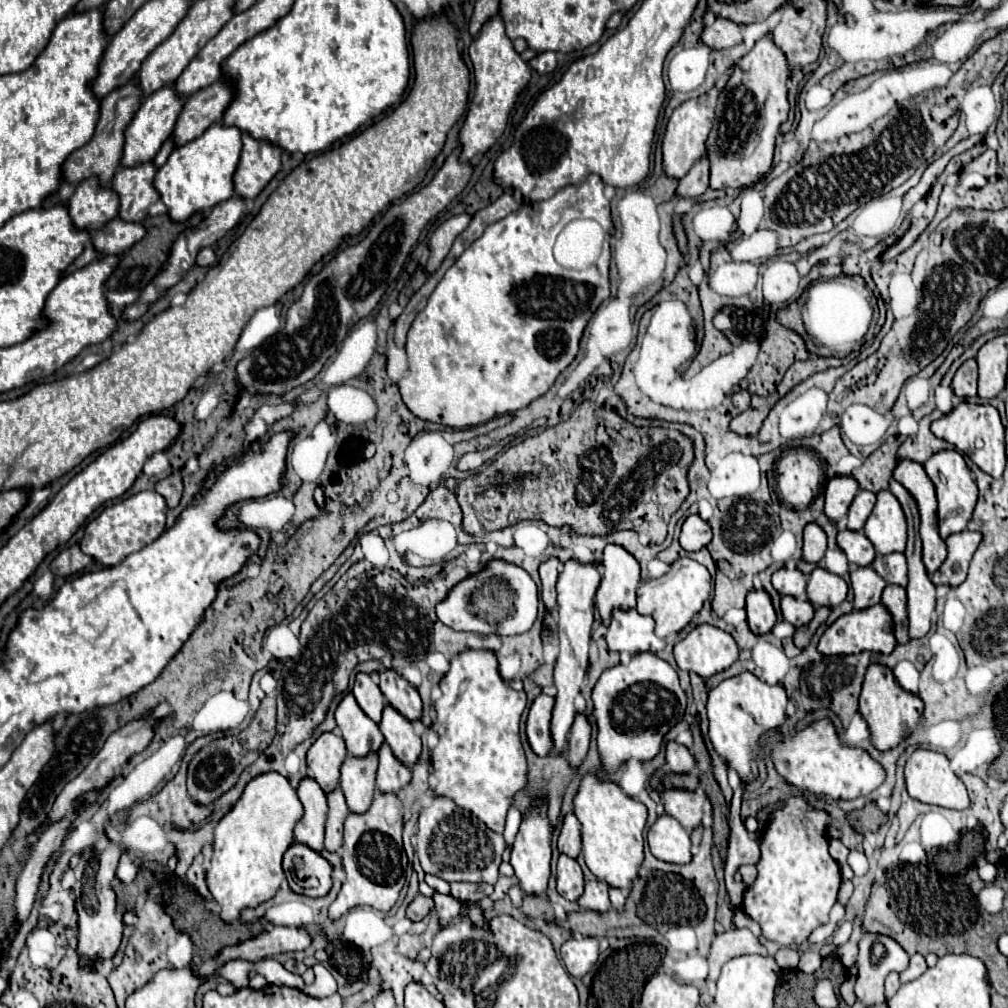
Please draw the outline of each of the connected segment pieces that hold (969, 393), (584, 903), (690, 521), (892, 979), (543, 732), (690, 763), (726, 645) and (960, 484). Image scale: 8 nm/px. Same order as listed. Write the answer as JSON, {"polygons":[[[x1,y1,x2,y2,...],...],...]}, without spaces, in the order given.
{"polygons":[[[967,359,953,377,953,391,959,397,975,397,977,395,977,361]],[[587,881,585,883,585,893,579,897,579,907,581,909,591,909,591,911,609,911,611,901,607,895,607,883,603,881]],[[697,513,689,515,685,519,685,523,683,523,679,541,681,541,681,547,685,551,699,551,699,549,703,549,711,541,711,527,709,527,709,523,703,521]],[[889,973,885,979,885,997,890,999,891,995,895,995,895,991,901,987,898,973]],[[537,695,537,699,533,701,531,709,529,709,529,717,527,717,527,739,531,749,537,755,549,755,553,749,553,737,551,737,551,713,555,707,555,699,551,695]],[[675,741,667,743,665,757,667,757,667,765,673,773,691,773,697,767,693,755,689,753,689,749,685,745,675,743]],[[697,625,675,645,673,653,679,669,711,677,725,671,735,661,737,645,735,639,721,629,713,625]],[[943,449,937,451,931,459,923,463,929,479,933,481,937,489,937,501,939,501,939,533,943,539,947,539,951,533,963,531,967,527,967,521,971,519,973,507,977,503,977,485,975,479,971,477,971,471,961,457,961,453,953,449]]]}

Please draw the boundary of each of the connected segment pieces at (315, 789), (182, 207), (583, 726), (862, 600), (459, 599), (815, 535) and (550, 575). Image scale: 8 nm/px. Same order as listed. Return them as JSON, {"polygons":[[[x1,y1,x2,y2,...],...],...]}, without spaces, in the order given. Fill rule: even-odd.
{"polygons":[[[303,777,297,795,305,807,305,815,295,825,295,841,309,845,315,851,323,849,323,831,325,831,325,817,327,817,327,799,325,791,313,777]],[[211,125,201,137,189,141,183,147,173,149,167,163,157,171,153,185,167,207,171,221,185,221,193,213,215,207,221,201,233,197,233,173,241,153,241,131,235,127]],[[577,713,573,727,571,727,571,741,569,741,569,763,573,767,579,767,581,761,587,755,591,739,591,723,589,717,583,713]],[[869,565,869,567,855,567,851,571,851,587,855,593,855,609,865,609,877,605,881,601,881,593,887,581]],[[491,559,477,573,461,579,449,595,435,605,441,623,455,631,475,631,479,635,519,635,531,629,537,619,539,591,531,575,509,561]],[[807,523,803,531,803,557,811,563,819,563,827,549,827,535,817,523]],[[549,557,547,561,543,561,539,565,539,575,541,575,541,597,545,601,547,609,555,609,557,601,555,601,555,583,557,583,557,575,559,575,559,559,557,557]]]}

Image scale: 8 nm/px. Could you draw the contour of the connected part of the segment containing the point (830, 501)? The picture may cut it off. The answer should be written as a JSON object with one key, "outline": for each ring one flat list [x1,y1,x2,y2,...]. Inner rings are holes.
{"outline":[[835,475,833,479,829,479,827,489,825,489,827,517,831,521,839,521,847,513,857,491,859,491,859,485,851,475]]}

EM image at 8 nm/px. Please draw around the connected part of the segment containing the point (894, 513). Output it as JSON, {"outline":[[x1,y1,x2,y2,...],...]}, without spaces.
{"outline":[[885,489,877,493,877,503,863,527,863,533,875,545,881,555,893,551,905,551,907,541,907,521,897,497]]}

